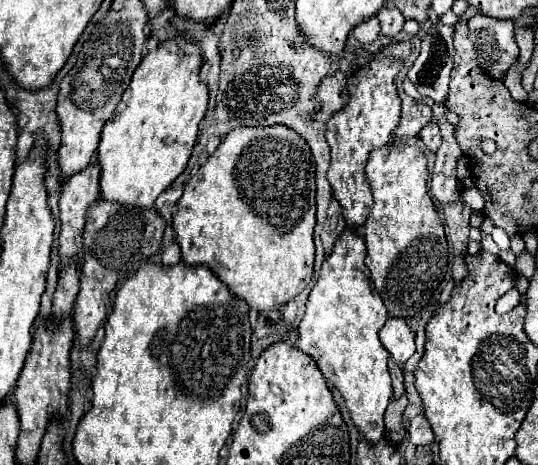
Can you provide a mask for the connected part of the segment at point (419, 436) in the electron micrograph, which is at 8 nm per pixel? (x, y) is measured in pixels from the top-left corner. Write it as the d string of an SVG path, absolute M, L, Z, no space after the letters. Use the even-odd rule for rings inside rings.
M416 416L410 420L410 426L408 426L408 440L414 444L414 446L426 446L426 444L432 444L434 440L434 432L428 424L428 420L424 416Z

